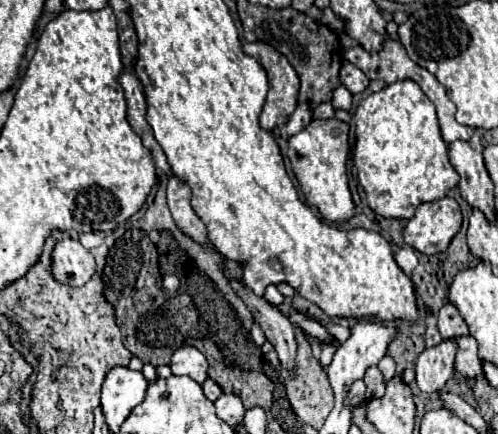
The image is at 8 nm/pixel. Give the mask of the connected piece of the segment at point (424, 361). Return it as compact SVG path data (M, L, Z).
M445 339L433 349L425 349L415 365L417 387L425 393L439 393L445 387L447 379L453 375L453 359L455 343L451 339Z

